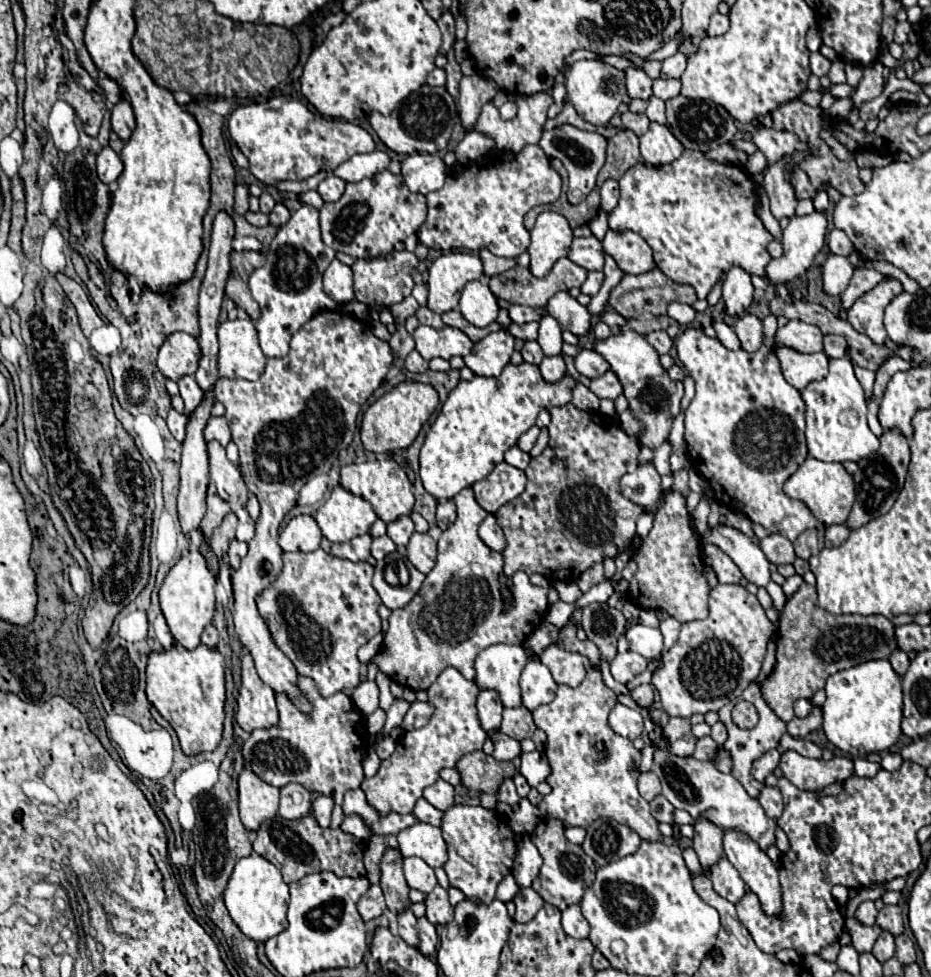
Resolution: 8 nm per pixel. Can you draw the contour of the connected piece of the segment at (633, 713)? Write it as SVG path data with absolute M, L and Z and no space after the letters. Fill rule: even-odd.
M615 704L609 714L609 726L615 734L635 740L643 734L643 716L637 710L631 710L623 704Z

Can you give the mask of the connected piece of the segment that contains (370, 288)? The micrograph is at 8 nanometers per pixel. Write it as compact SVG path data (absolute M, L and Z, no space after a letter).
M403 250L403 252L391 252L385 258L359 258L351 266L353 278L355 278L355 298L363 304L397 304L403 298L407 298L415 286L413 274L419 266L419 260L415 254Z

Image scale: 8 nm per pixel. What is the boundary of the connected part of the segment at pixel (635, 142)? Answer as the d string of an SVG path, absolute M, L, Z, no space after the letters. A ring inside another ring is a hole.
M619 130L613 138L609 138L607 146L607 162L597 178L597 188L607 180L619 180L631 166L643 162L639 152L639 138L631 130Z

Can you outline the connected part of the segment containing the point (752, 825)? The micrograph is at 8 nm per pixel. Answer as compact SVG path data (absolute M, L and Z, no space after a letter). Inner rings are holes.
M651 730L649 740L655 746L653 752L653 772L661 780L663 796L675 806L687 810L695 820L701 816L707 816L713 824L717 824L721 830L735 828L745 834L749 834L763 850L767 850L771 844L775 844L775 820L767 818L761 804L751 798L745 788L731 776L719 772L713 762L701 762L693 756L679 758L671 754L669 742L661 730Z

